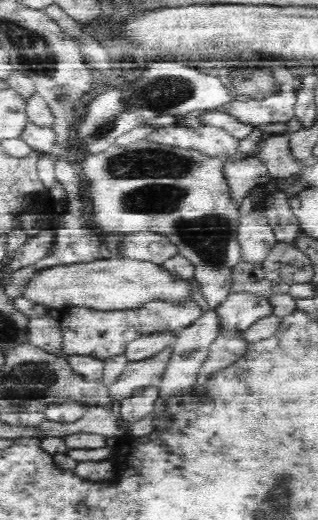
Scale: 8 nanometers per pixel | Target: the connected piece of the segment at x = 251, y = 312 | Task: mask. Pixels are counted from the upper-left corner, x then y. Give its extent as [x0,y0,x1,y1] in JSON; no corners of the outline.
[216,293,272,333]

